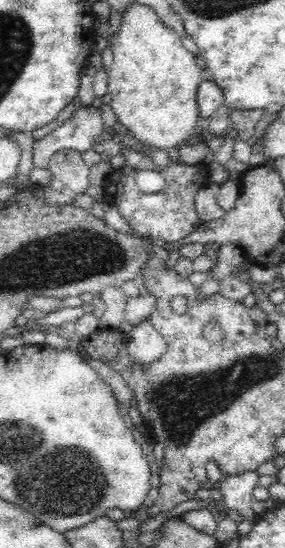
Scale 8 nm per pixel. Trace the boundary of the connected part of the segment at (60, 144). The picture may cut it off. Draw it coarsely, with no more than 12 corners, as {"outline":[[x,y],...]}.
{"outline":[[76,108],[32,146],[32,167],[48,170],[64,148],[86,152],[105,132],[100,111]]}

